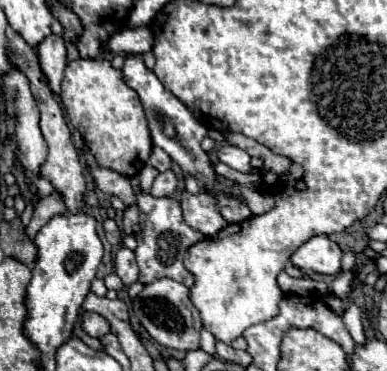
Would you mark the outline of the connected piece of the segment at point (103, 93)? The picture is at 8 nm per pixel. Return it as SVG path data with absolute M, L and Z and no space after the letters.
M108 57L70 61L66 65L60 97L70 123L86 141L90 153L96 159L96 165L112 169L126 177L140 173L138 159L142 169L152 151L148 119L144 115L144 107L140 105L138 93L124 83L122 71L114 69Z

